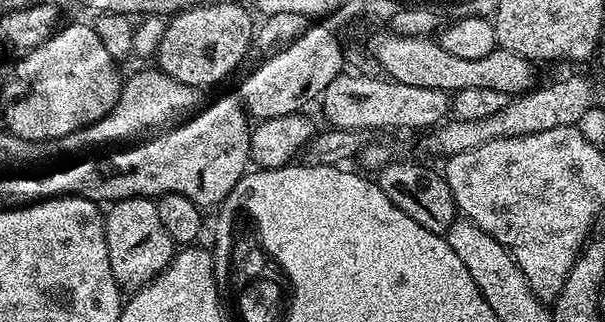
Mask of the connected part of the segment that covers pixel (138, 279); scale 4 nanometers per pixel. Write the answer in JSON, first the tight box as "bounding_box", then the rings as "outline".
{"bounding_box":[105,196,175,290],"outline":[[[132,196],[126,200],[118,200],[108,209],[105,218],[107,234],[107,254],[111,258],[111,270],[115,274],[117,284],[123,290],[138,290],[151,283],[173,261],[175,245],[171,234],[159,222],[159,210],[156,203],[148,196]]]}

